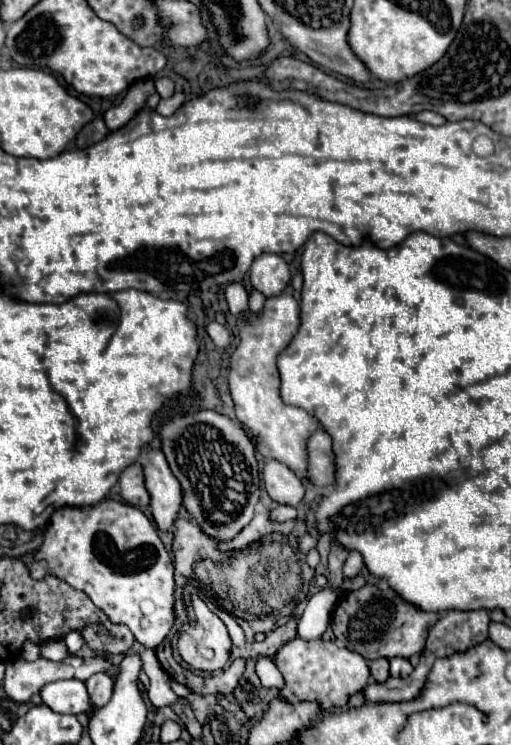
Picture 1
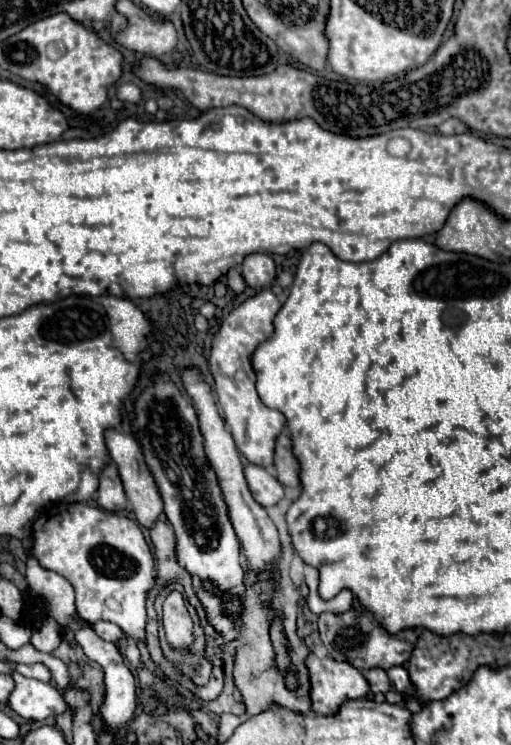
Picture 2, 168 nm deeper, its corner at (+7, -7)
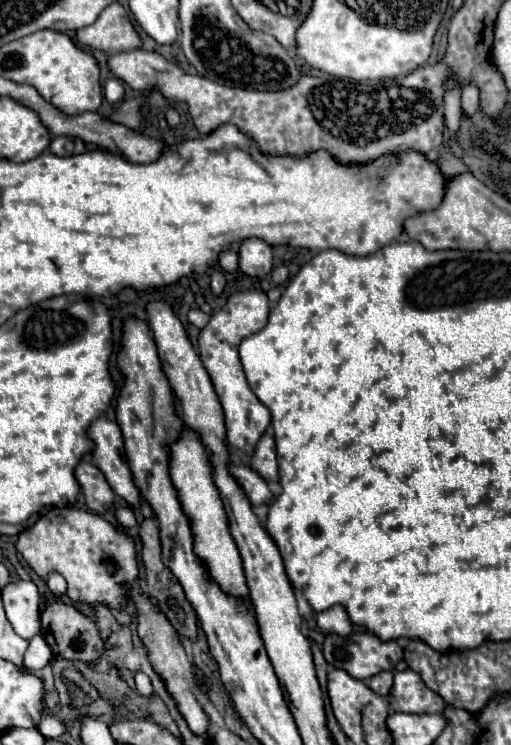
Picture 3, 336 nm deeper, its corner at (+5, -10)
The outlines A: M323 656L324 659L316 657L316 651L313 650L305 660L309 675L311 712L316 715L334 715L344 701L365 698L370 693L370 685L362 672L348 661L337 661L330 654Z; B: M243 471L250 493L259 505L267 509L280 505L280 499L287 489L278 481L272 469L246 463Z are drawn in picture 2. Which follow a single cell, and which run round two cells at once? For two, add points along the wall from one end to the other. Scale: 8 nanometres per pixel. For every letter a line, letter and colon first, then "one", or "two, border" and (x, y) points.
A: one
B: one

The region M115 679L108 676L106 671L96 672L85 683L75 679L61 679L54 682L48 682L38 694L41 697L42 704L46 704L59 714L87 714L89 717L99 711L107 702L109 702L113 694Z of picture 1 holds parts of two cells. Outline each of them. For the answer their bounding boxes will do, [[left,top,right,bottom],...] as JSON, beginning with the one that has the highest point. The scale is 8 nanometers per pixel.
[[84,671,115,717],[38,679,92,714]]

